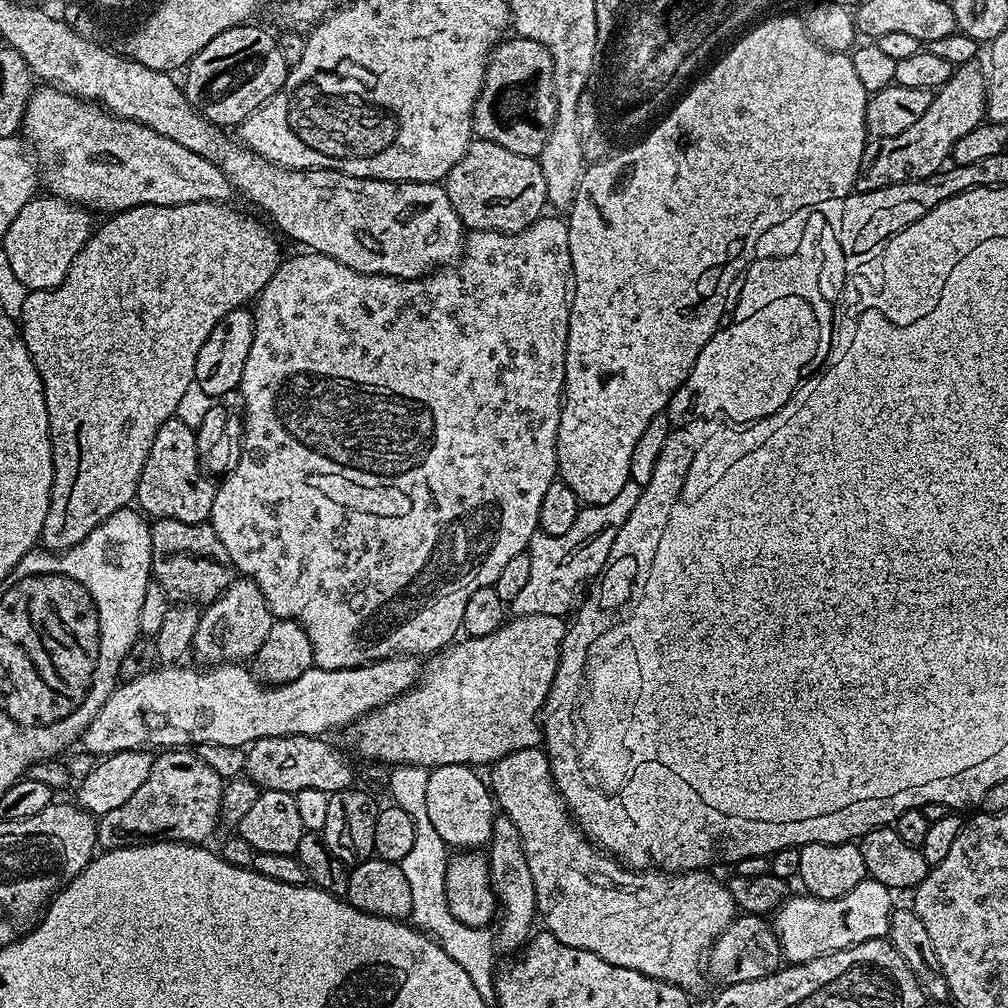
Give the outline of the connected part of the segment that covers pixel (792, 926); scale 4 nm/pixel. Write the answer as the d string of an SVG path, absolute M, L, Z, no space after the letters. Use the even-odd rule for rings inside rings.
M866 878L858 882L858 886L850 890L850 894L842 894L842 898L833 900L799 895L793 895L774 913L774 927L776 936L780 939L780 951L788 964L805 964L819 956L846 950L867 940L883 940L888 935L890 918L894 911L893 893L882 886L882 882Z

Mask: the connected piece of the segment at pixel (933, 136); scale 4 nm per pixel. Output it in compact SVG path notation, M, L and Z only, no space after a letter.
M964 64L961 68L959 65L953 71L952 77L943 86L935 89L930 106L926 106L926 114L922 114L922 118L918 118L918 122L914 122L914 126L909 126L902 134L894 134L894 138L869 139L862 154L862 162L858 166L855 191L884 190L886 186L895 184L908 186L913 180L925 180L933 176L935 172L941 171L949 163L952 147L962 138L966 138L966 134L970 134L970 130L985 123L984 99L987 93L988 82L985 69L979 68L976 64Z

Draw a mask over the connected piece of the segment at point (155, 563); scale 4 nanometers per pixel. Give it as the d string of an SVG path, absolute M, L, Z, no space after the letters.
M156 520L152 529L152 574L169 597L180 602L207 606L229 588L234 569L226 554L226 546L218 542L211 523L191 524L177 520Z

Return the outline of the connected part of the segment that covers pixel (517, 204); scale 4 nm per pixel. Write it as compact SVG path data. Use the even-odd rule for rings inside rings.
M479 138L473 139L466 154L462 154L454 170L450 170L442 183L450 198L450 206L454 206L465 229L478 232L521 232L545 215L548 204L546 178L542 178L542 166L537 157L514 154L506 150L506 146L498 146L494 142Z

